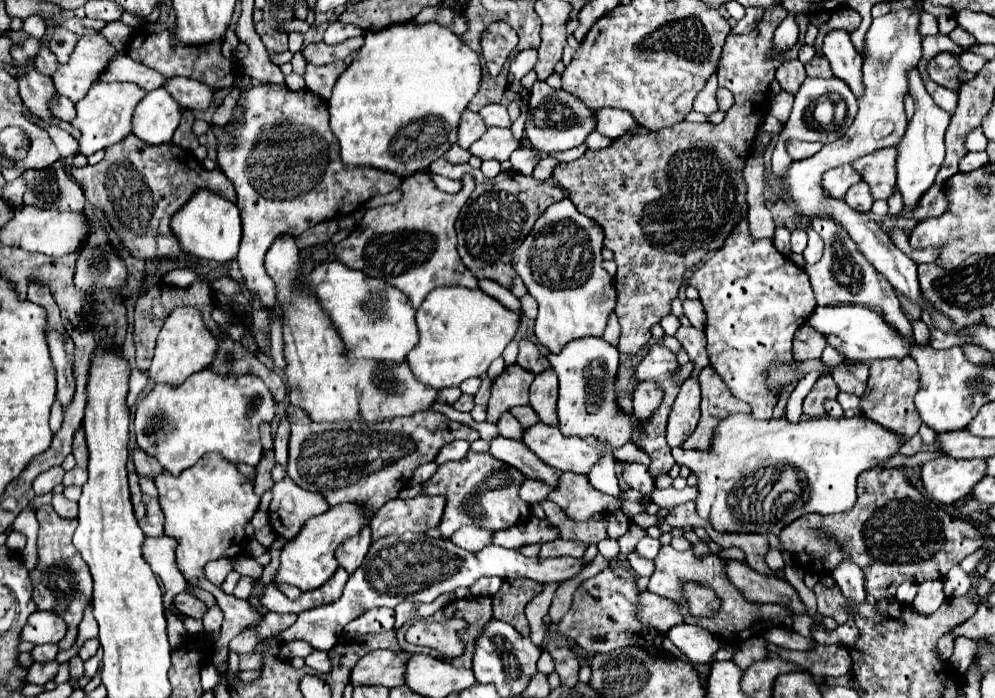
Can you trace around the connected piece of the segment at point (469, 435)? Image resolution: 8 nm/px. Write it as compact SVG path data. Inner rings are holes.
M290 404L288 420L292 424L292 434L288 444L286 474L300 488L322 492L330 506L360 502L368 512L376 512L386 502L398 498L400 490L408 486L414 470L432 462L444 444L454 440L474 442L480 438L478 430L446 420L444 414L432 410L380 424L316 424L306 420L304 410Z

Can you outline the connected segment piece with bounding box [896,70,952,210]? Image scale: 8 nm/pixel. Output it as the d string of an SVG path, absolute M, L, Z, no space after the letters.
M918 70L912 72L910 76L910 96L916 102L916 114L912 122L908 124L908 130L902 142L898 144L898 164L896 164L898 166L898 192L902 194L906 210L914 210L920 198L924 196L924 192L928 192L928 188L934 184L934 178L944 160L944 132L952 118L952 114L938 108L934 100L930 98L930 94L924 90Z

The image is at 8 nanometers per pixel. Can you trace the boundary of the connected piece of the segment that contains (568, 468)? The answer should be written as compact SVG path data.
M542 422L526 428L524 444L528 444L528 448L548 466L554 466L560 472L576 472L582 476L588 476L590 468L602 458L602 454L582 438L566 438L556 426Z

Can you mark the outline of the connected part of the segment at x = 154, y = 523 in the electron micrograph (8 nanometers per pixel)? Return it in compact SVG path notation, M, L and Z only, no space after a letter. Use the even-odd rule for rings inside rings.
M152 500L148 506L146 506L146 516L138 522L140 524L140 528L144 530L144 534L148 534L148 536L162 536L164 534L164 530L162 530L162 526L164 526L164 514L162 514L162 508L160 508L160 504L156 502L156 500Z

